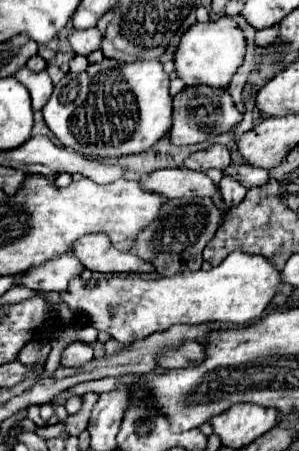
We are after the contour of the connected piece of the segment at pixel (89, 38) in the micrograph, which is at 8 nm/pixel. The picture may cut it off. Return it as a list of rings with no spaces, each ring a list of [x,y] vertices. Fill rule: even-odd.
[[[72,28],[68,34],[68,42],[74,48],[76,54],[88,56],[92,50],[100,48],[102,42],[102,34],[98,28],[86,28],[86,30],[76,30]]]

